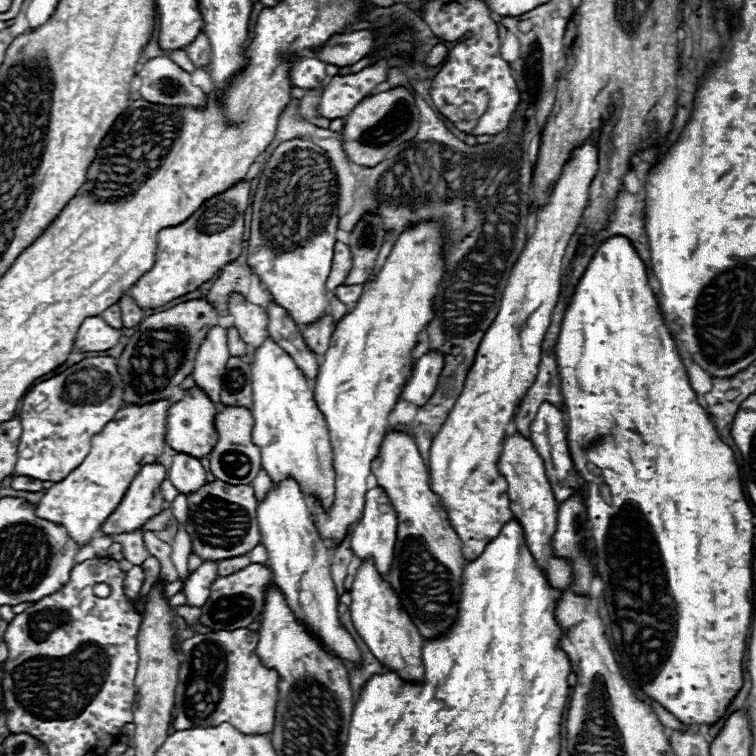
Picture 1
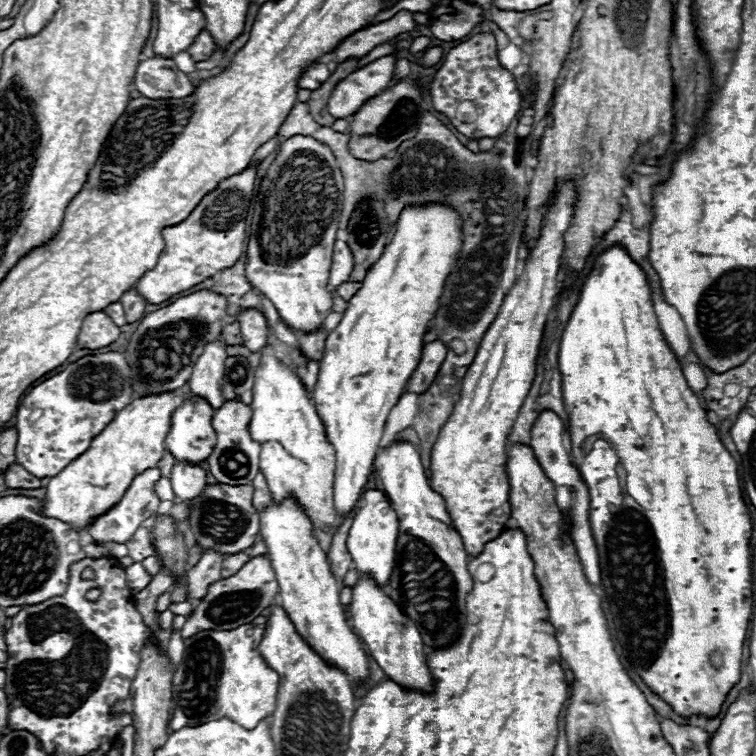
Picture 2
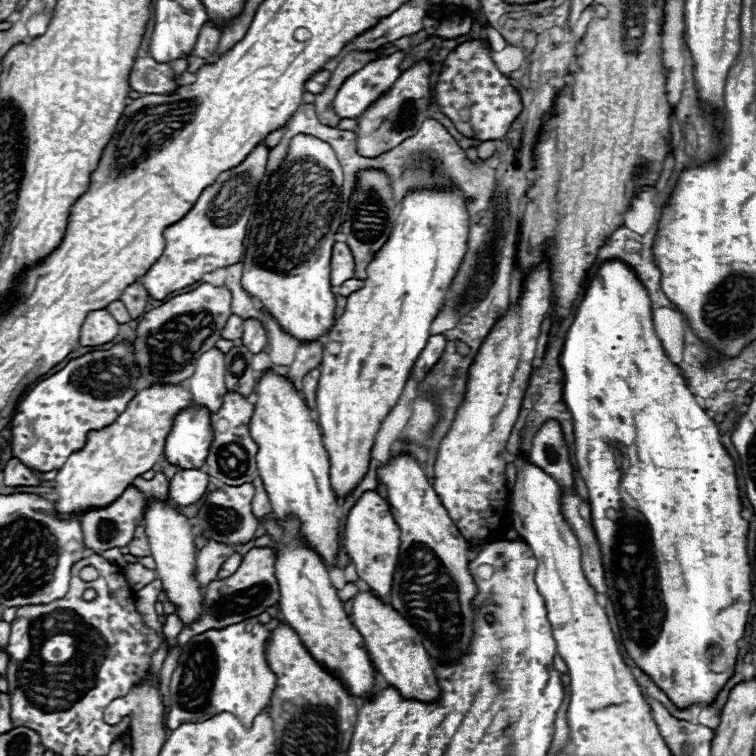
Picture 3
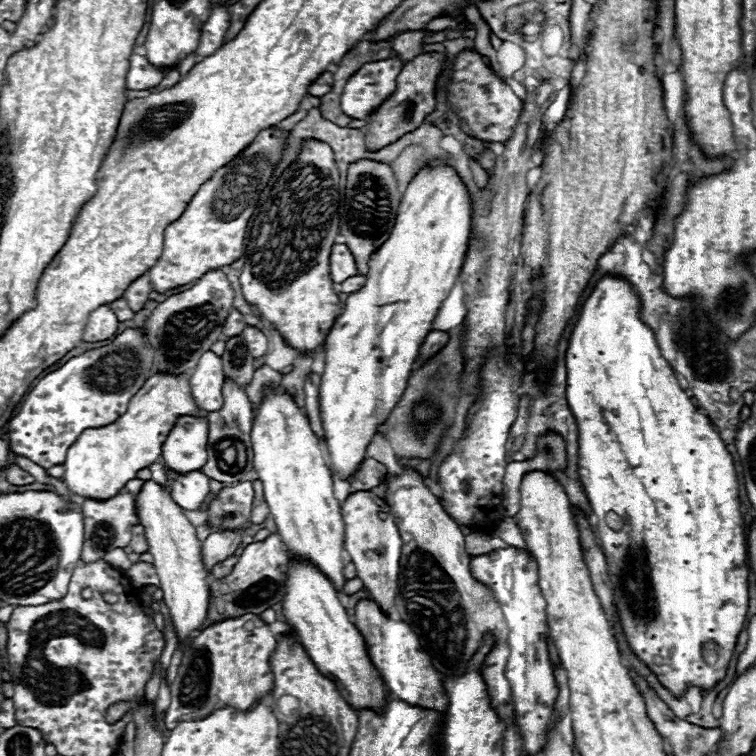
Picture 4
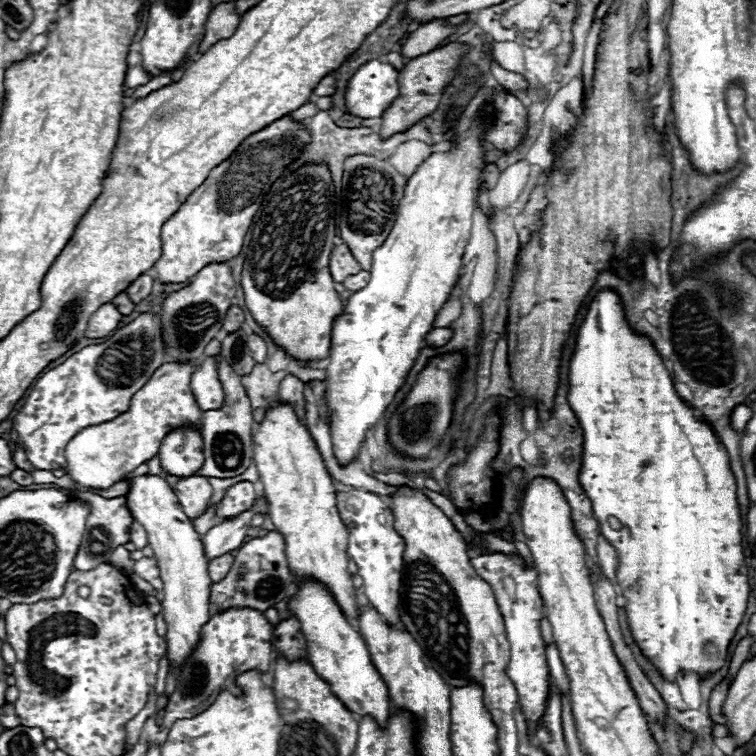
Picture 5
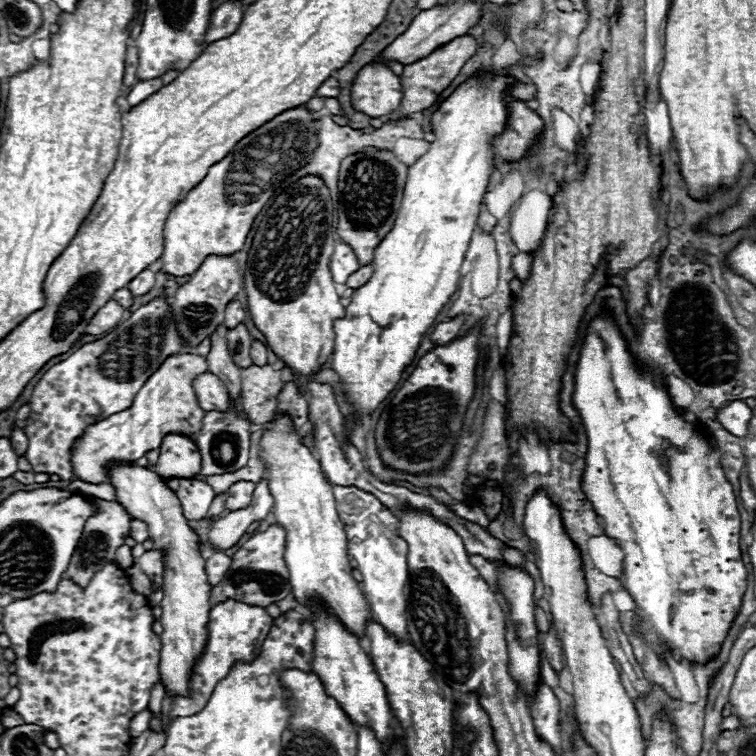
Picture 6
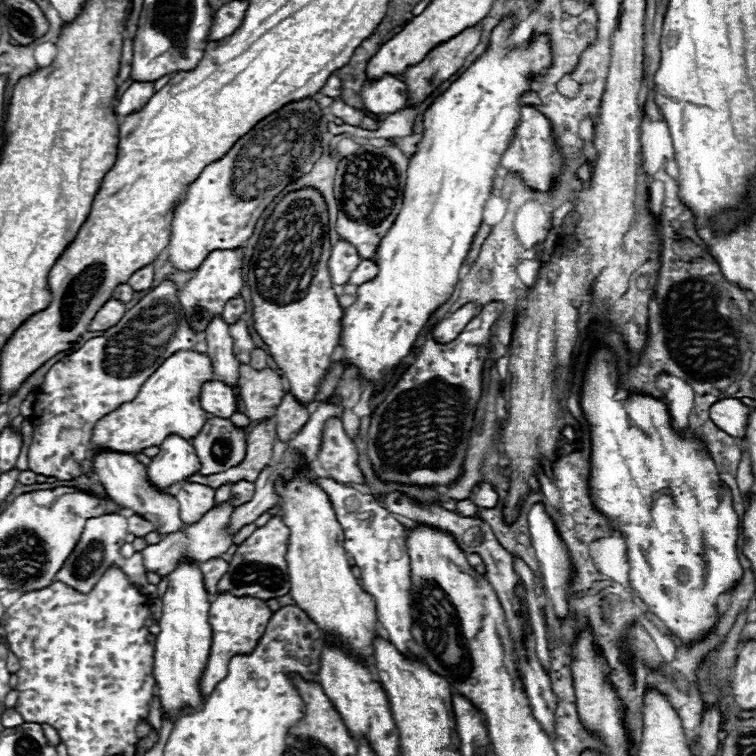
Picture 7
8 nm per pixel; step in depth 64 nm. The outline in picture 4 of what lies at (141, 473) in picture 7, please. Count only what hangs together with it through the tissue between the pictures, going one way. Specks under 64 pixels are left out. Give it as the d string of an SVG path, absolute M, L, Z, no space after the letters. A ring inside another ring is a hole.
M144 480L140 492L136 494L134 504L136 504L138 520L144 526L148 538L148 550L154 556L162 598L168 608L178 644L188 646L192 634L204 624L208 616L208 602L210 602L210 582L200 550L202 544L196 536L194 526L186 518L184 510L172 500L166 486L156 484L154 480Z

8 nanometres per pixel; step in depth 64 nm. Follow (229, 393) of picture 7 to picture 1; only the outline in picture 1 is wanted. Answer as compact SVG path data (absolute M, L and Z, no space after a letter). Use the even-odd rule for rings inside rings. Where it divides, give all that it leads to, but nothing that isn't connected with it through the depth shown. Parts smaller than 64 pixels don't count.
M214 326L208 332L208 338L200 346L200 354L196 354L194 362L194 386L208 394L214 404L220 404L220 388L222 376L228 362L228 344L226 344L226 328Z

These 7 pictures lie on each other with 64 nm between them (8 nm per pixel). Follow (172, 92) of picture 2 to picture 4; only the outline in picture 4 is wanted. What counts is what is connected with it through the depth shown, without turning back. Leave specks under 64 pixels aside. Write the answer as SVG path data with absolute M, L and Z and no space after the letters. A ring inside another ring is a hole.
M140 54L130 56L130 68L126 76L126 86L130 90L144 90L144 86L156 86L156 82L160 82L162 76L164 76L164 70L148 64L146 56L140 56Z

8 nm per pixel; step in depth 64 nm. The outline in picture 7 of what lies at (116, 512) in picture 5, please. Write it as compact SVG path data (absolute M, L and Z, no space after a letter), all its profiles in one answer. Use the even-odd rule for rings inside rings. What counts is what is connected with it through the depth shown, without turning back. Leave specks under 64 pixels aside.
M106 514L106 516L86 520L84 532L82 532L74 552L68 556L68 560L58 570L54 580L64 582L68 588L74 588L82 594L88 594L110 566L118 566L120 570L124 570L124 573L128 574L128 579L132 580L132 584L150 598L155 598L156 596L153 597L153 595L157 592L157 586L152 585L149 588L150 584L146 577L142 551L141 554L134 554L132 558L124 558L120 554L120 546L126 542L126 534L128 534L128 524L126 524L126 518L122 514Z

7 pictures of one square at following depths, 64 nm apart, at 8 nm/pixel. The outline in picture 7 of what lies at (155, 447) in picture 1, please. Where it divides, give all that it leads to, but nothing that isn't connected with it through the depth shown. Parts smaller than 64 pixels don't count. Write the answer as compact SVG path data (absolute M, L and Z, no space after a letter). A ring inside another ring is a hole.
M192 350L172 354L142 384L132 402L124 402L94 426L90 450L110 448L118 452L142 452L148 446L162 444L170 434L178 434L186 440L198 436L208 420L208 412L200 410L200 386L214 378L216 374L212 372L212 364L204 364L204 354Z

